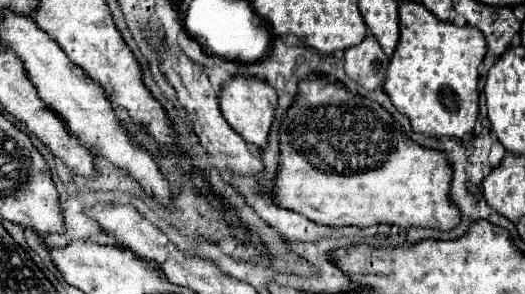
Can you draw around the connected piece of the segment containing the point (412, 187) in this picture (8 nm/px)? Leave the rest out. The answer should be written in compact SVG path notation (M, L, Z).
M314 77L300 83L290 109L282 115L278 173L268 195L276 205L298 211L310 221L328 227L372 227L386 223L402 229L436 227L448 231L460 223L460 213L448 203L448 179L452 179L452 171L448 171L442 151L414 143L376 101Z

